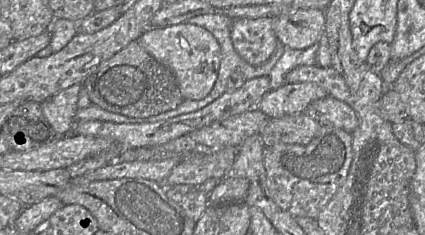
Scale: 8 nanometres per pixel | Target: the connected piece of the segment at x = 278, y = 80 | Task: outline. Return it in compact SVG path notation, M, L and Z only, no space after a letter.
M319 42L306 49L286 48L283 55L277 61L269 73L271 90L285 84L285 76L288 72L298 66L317 65L317 52Z

